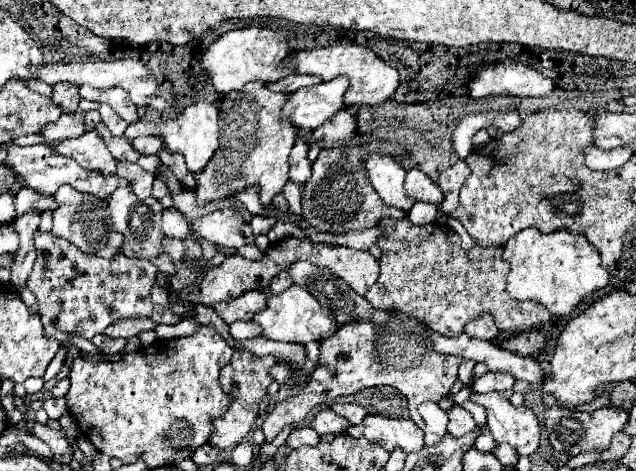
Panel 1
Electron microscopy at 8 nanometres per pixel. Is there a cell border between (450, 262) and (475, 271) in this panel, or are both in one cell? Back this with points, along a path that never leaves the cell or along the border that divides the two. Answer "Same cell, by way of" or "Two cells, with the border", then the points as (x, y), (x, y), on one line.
Same cell, by way of (463, 266)

